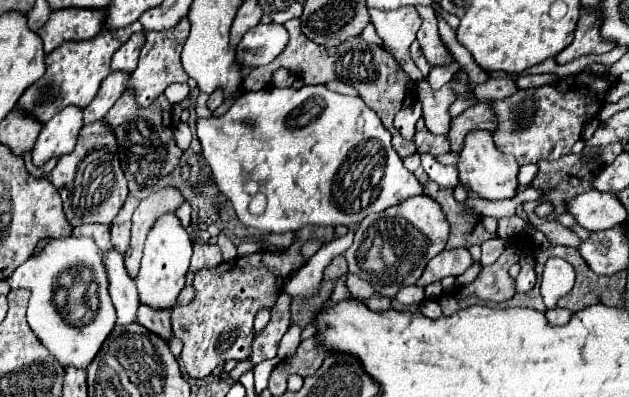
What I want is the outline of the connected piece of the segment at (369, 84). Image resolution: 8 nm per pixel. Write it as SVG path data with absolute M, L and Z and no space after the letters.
M291 19L285 23L285 29L289 31L289 45L287 49L269 65L265 67L255 67L251 69L251 73L245 77L243 81L243 89L245 91L259 91L265 85L271 83L271 75L277 69L289 69L293 75L301 77L307 85L319 85L319 83L327 83L327 81L343 81L347 85L353 85L359 93L359 97L379 115L379 119L383 121L383 125L389 129L389 133L393 135L393 147L399 153L399 157L409 157L417 151L413 141L405 141L401 137L401 133L393 127L393 117L397 111L401 111L407 105L407 97L409 101L413 101L413 89L411 89L411 79L405 71L401 71L401 67L397 65L397 61L383 51L383 47L379 45L371 45L367 41L363 41L361 37L353 37L347 39L345 43L337 45L337 47L321 47L317 43L311 43L303 33L301 33L301 21L299 19Z

